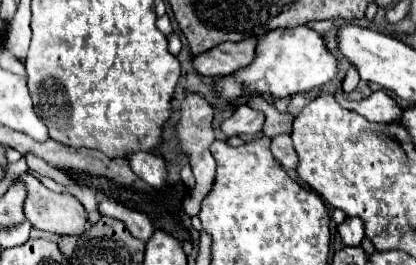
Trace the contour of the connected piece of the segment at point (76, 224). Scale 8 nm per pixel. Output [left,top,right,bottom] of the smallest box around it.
[16,172,86,236]

